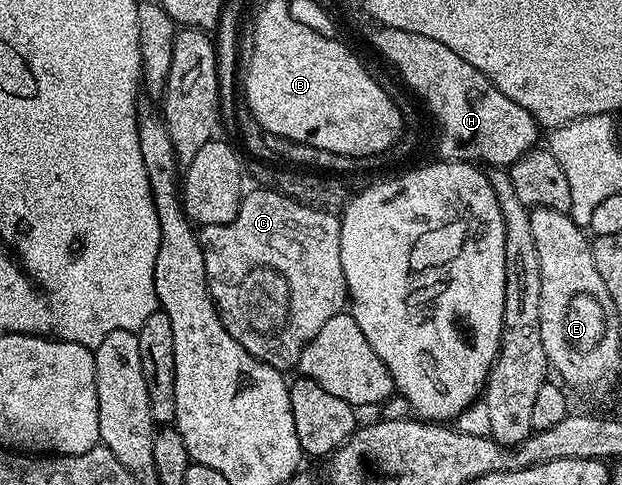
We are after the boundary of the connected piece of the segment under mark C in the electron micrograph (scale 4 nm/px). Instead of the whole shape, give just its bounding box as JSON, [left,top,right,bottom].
[198,187,349,371]

